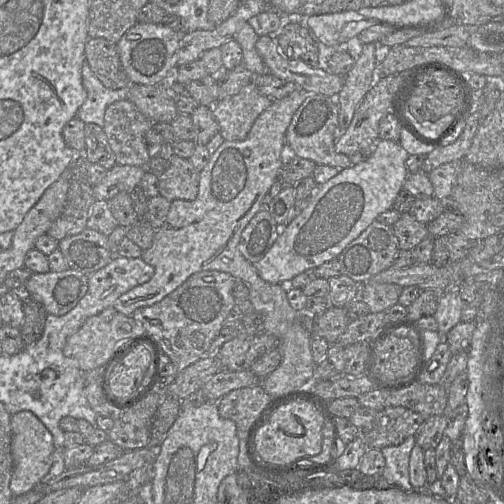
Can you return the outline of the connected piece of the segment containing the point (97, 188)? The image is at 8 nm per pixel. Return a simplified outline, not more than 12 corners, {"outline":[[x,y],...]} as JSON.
{"outline":[[116,164],[93,186],[109,200],[140,185],[146,168]]}

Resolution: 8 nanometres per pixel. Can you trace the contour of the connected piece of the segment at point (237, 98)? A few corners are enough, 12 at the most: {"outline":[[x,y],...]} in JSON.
{"outline":[[254,78],[218,100],[212,113],[224,141],[244,140],[272,103]]}

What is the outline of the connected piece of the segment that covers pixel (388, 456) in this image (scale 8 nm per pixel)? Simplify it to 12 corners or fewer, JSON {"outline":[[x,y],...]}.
{"outline":[[416,437],[381,450],[382,475],[403,491],[413,491],[409,463]]}

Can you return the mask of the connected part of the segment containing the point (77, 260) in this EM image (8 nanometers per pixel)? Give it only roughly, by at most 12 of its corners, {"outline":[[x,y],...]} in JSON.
{"outline":[[86,227],[58,243],[69,267],[92,274],[115,256],[108,236]]}

